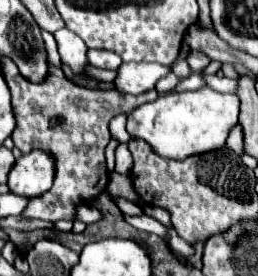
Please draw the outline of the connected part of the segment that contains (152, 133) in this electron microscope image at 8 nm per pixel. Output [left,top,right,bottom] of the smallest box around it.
[127,87,239,159]

